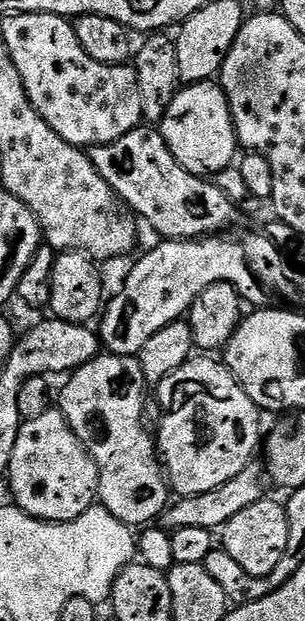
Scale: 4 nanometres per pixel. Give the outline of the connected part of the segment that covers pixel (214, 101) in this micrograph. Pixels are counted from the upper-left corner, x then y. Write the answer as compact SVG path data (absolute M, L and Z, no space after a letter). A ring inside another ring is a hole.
M202 80L199 84L179 87L176 98L172 98L172 106L168 106L160 122L160 131L176 162L180 162L180 166L194 176L217 177L218 173L235 163L240 152L228 98L221 83L214 80Z

